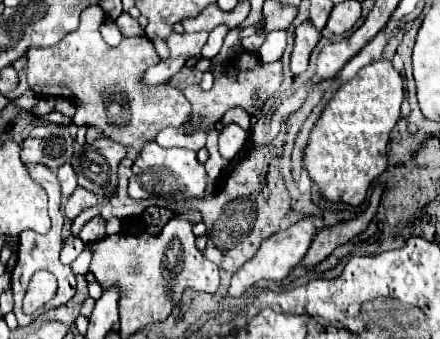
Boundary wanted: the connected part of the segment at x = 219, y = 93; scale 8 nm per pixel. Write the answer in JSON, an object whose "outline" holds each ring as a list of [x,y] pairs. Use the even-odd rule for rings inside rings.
{"outline":[[[240,52],[232,64],[226,66],[226,72],[222,78],[214,80],[214,86],[212,90],[200,90],[200,86],[196,84],[190,84],[186,86],[184,94],[186,98],[192,102],[192,118],[180,126],[180,128],[174,128],[174,126],[168,126],[164,130],[160,130],[156,134],[156,142],[162,146],[162,148],[188,148],[188,150],[194,150],[198,152],[200,148],[204,148],[204,142],[206,142],[206,134],[208,130],[214,128],[214,124],[218,120],[222,120],[224,112],[230,110],[232,106],[242,106],[248,110],[248,114],[256,114],[262,104],[266,102],[268,96],[272,96],[274,92],[278,92],[280,88],[280,82],[282,82],[282,64],[280,62],[274,62],[274,64],[264,64],[260,62],[258,58],[254,60],[254,52]],[[254,94],[258,94],[258,98],[254,98]]]}

